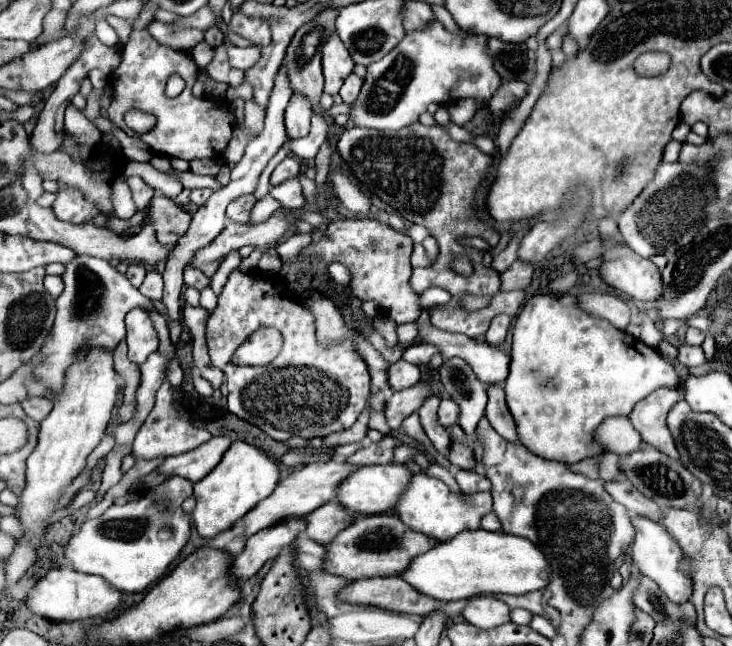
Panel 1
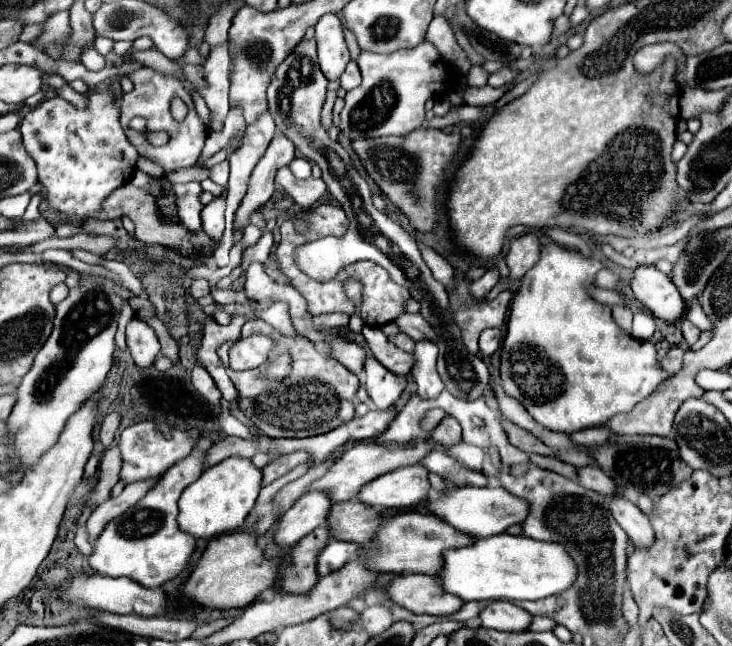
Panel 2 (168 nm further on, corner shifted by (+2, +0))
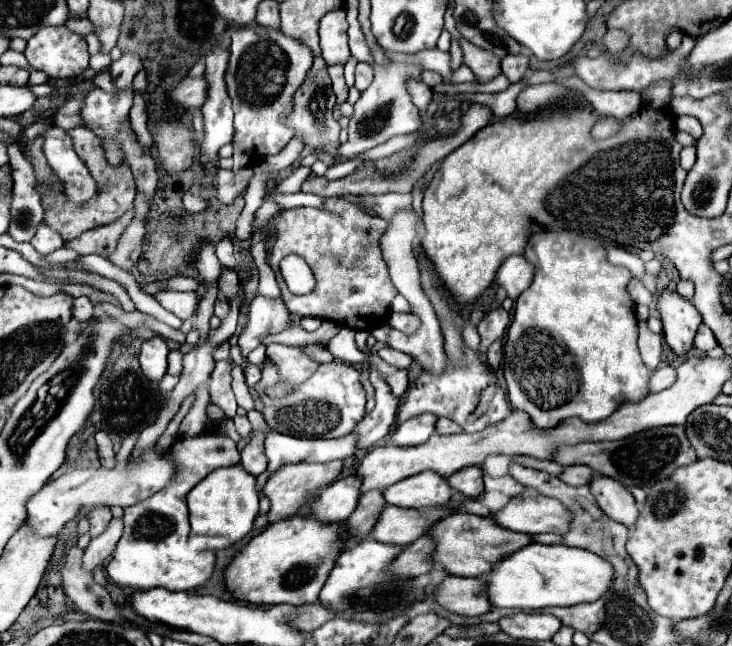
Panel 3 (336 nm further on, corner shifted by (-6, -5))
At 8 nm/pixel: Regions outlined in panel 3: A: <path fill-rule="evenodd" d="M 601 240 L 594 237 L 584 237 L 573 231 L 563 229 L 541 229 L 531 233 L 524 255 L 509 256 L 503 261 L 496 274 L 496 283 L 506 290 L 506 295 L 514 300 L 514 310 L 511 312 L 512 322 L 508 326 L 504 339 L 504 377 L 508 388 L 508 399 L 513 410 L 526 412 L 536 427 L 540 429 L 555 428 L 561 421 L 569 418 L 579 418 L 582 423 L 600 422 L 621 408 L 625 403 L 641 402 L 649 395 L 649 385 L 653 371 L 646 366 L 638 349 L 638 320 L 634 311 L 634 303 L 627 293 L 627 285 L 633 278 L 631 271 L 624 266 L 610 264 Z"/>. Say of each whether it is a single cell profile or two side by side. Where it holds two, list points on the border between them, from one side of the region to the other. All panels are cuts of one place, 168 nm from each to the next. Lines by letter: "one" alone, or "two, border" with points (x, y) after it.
A: two, border (524, 254), (533, 265), (535, 273), (528, 286), (515, 300)

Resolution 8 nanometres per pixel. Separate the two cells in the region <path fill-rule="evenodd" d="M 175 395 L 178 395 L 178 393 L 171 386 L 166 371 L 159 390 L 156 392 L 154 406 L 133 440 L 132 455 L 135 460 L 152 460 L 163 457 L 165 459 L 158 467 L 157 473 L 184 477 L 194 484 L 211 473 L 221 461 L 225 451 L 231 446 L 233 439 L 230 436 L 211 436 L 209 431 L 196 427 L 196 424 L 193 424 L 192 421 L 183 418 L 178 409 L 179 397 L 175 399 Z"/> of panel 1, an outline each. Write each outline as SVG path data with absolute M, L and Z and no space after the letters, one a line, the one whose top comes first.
M166 371L164 372L164 379L160 383L159 390L156 392L154 406L145 422L141 424L133 440L132 455L135 457L135 460L152 460L158 457L167 458L187 453L187 451L194 451L197 447L203 446L204 443L209 442L209 439L211 439L212 436L209 431L196 427L196 424L193 424L192 421L183 418L178 409L179 397L175 399L175 395L178 395L178 393L171 386L168 372Z
M212 436L209 442L179 455L169 456L158 467L157 473L184 477L191 483L201 481L216 467L231 446L230 436Z

